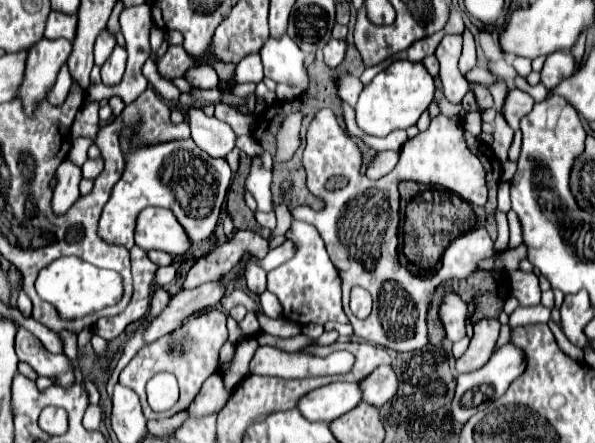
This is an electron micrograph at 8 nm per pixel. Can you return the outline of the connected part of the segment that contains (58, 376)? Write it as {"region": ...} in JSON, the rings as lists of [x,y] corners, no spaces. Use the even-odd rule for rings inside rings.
{"region":[[[18,327],[16,333],[16,355],[20,361],[28,363],[40,377],[48,377],[54,381],[54,385],[60,387],[72,387],[76,383],[74,379],[74,367],[68,361],[66,355],[54,355],[50,353],[26,327]]]}

